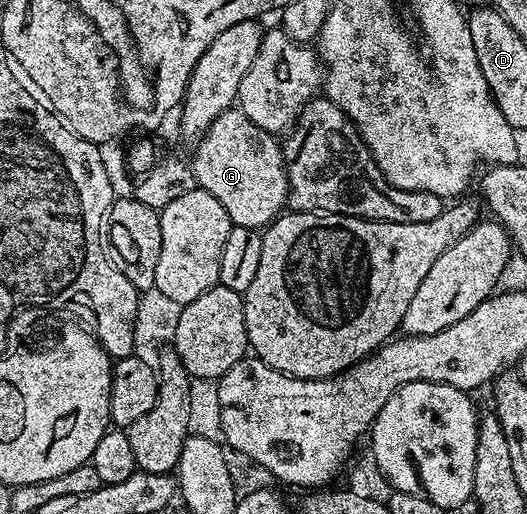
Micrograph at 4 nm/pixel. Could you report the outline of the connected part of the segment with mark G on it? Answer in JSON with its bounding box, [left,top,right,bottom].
[190,110,289,230]

